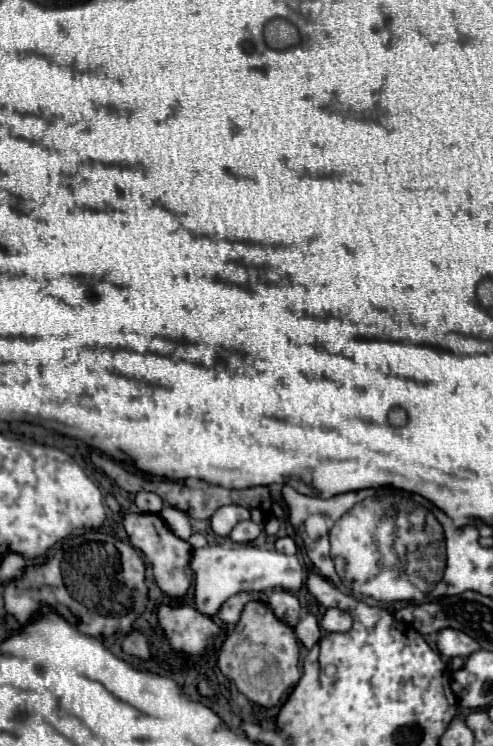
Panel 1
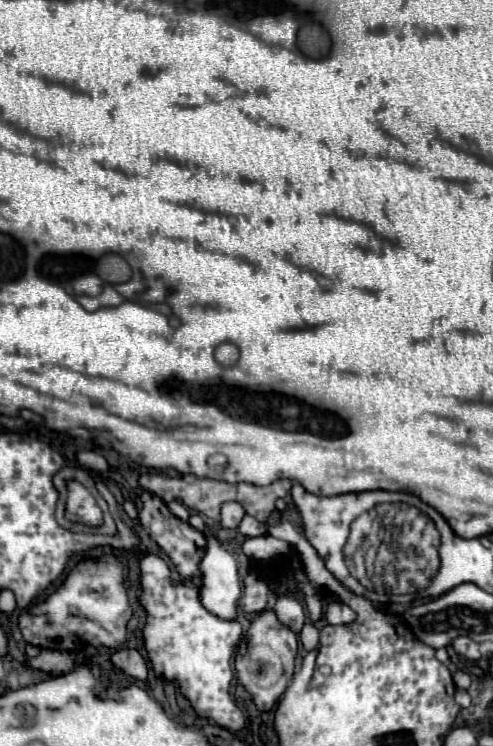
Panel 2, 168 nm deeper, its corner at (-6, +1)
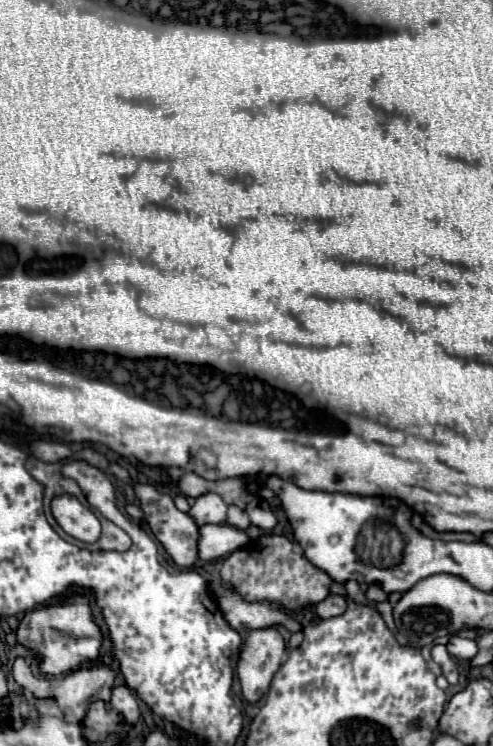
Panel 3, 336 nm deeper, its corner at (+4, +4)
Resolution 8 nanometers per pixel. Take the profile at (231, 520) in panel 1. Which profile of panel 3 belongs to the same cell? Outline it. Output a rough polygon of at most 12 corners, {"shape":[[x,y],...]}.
{"shape":[[217,494],[199,496],[189,516],[199,526],[225,524],[227,504]]}

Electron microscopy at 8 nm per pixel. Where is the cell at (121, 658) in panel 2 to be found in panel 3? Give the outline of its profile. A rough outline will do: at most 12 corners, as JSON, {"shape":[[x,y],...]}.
{"shape":[[15,658],[13,676],[37,698],[53,696],[67,722],[83,722],[93,700],[109,702],[117,672],[83,666],[39,680]]}

